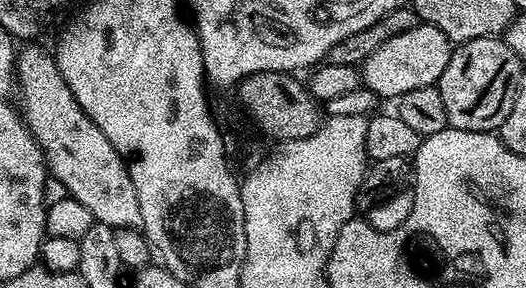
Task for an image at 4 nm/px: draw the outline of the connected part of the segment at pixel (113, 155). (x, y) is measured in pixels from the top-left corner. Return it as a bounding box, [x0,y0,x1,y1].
[16,43,141,227]

